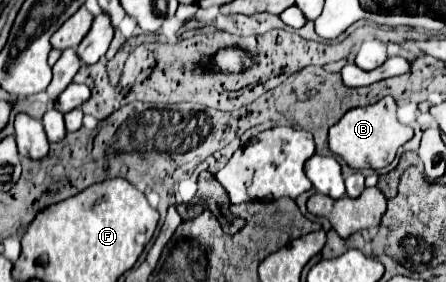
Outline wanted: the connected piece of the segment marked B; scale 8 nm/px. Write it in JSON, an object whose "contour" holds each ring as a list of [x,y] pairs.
{"contour":[[[383,97],[381,101],[373,103],[373,105],[367,105],[367,107],[357,107],[357,109],[349,109],[331,129],[329,129],[329,149],[335,153],[335,155],[341,155],[343,161],[353,167],[353,169],[381,169],[381,167],[387,167],[393,159],[395,159],[395,153],[397,149],[409,141],[413,137],[413,129],[399,123],[397,115],[397,105],[393,101],[393,97]]]}

